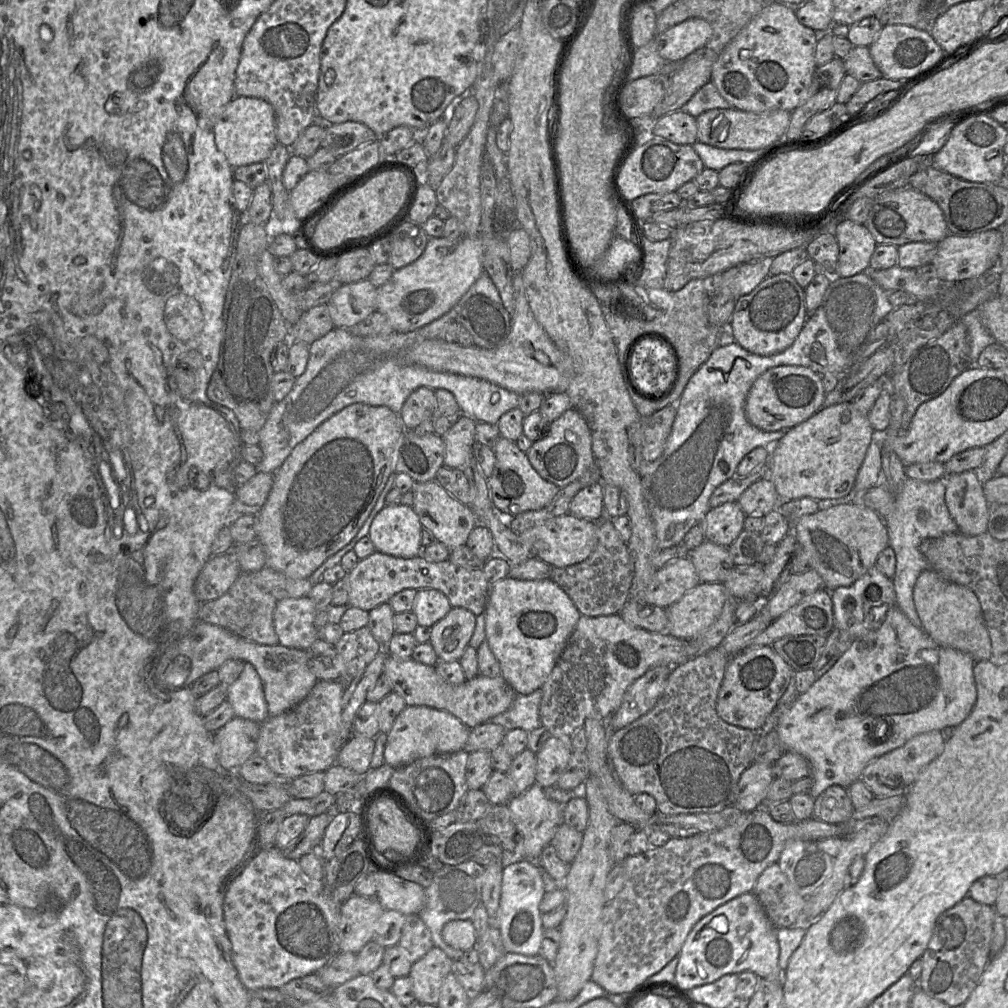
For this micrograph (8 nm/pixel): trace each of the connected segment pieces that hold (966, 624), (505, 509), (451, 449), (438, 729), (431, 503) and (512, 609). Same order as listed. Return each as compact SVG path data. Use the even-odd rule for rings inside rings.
M928 567L916 580L913 600L923 630L936 643L967 653L976 661L989 660L992 655L989 633L979 599L971 589L948 580Z
M500 436L493 451L496 462L487 483L497 513L517 516L526 511L540 510L547 506L559 492L560 488L557 485L538 474L528 460L527 454L519 449L515 441Z
M461 414L456 424L442 438L445 443L444 464L448 468L464 469L473 457L477 421Z
M408 706L399 714L387 735L384 764L398 768L418 759L463 750L469 731L470 728L449 712L426 706Z
M434 480L416 483L412 491L413 509L421 525L431 532L434 539L450 550L465 545L471 531L476 527L475 514L471 507L455 499Z
M507 576L490 586L484 611L485 636L496 657L501 676L516 694L528 695L541 689L564 650L581 613L569 596L553 580L519 580Z

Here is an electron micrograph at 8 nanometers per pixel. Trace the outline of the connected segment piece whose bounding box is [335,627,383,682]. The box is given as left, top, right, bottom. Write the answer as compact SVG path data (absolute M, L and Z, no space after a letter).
M362 627L351 633L344 633L335 644L335 650L344 664L344 678L339 681L347 682L347 680L359 675L382 649L382 646L375 640L368 627Z

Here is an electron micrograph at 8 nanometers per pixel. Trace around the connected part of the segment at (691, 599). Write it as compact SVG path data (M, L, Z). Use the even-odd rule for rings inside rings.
M700 582L681 599L666 608L668 633L689 639L712 625L730 595L720 582Z

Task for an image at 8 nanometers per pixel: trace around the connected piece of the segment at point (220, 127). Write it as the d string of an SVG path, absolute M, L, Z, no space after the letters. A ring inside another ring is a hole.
M235 96L215 123L215 145L232 168L264 162L278 144L275 127L275 111L269 102L256 97Z

